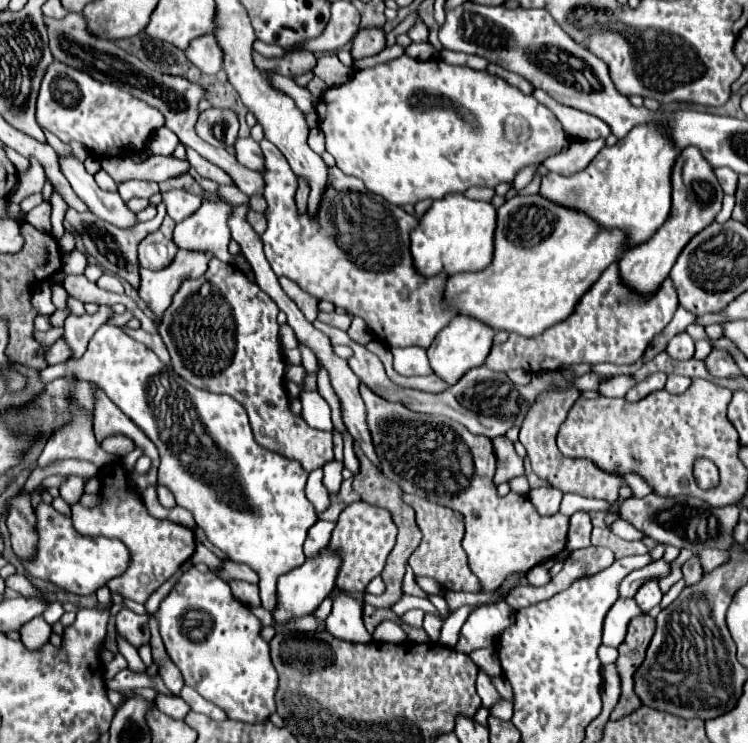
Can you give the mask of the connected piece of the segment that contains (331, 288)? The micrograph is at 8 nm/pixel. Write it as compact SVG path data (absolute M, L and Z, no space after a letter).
M263 139L259 145L265 159L261 175L265 181L263 197L267 201L267 231L261 237L265 245L265 257L275 275L285 275L297 285L301 285L305 293L317 299L331 301L335 307L343 307L347 313L361 317L369 325L369 329L381 329L375 333L387 347L417 345L427 349L437 337L437 333L457 313L453 313L453 309L441 303L441 289L447 277L421 277L419 273L413 273L413 261L409 253L409 229L417 225L417 217L407 215L401 207L385 201L381 195L371 193L363 185L363 181L345 175L339 167L329 167L329 181L321 197L317 217L311 217L309 211L299 213L295 203L297 175L293 173L293 169L289 169L289 163L285 161L283 153L273 143Z

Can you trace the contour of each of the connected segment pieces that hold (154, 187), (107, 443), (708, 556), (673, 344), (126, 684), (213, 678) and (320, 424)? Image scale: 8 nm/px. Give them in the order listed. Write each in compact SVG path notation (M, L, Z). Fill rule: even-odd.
M125 181L119 185L119 193L123 201L129 201L133 197L153 197L155 193L160 192L159 185L149 181Z
M121 433L105 437L99 445L101 445L101 449L105 449L107 453L113 453L115 457L123 457L123 455L127 455L135 449L135 443L129 437L121 435Z
M705 549L705 551L699 553L699 557L701 557L703 571L709 571L717 565L723 565L729 559L729 553L713 553L713 549Z
M679 333L679 335L675 335L671 341L669 341L669 345L667 345L667 349L665 349L673 359L691 359L693 357L693 353L695 353L695 341L691 339L691 335L689 333Z
M123 669L123 671L119 671L113 679L109 679L109 681L107 681L107 687L109 687L109 689L115 689L115 691L121 691L127 699L132 697L133 689L137 689L137 687L151 687L151 689L159 689L163 694L173 696L165 685L161 683L159 677L149 677L147 673L135 675L135 673L131 673L129 669Z
M191 567L179 577L153 617L159 623L159 633L167 655L183 673L185 685L193 685L193 689L197 689L207 701L221 707L233 721L267 721L269 715L275 713L273 697L277 689L277 673L269 659L269 645L259 635L261 621L231 595L231 589L223 579L219 579L211 571L199 573L195 567Z
M305 391L301 393L301 403L303 403L303 417L307 417L307 425L315 429L325 429L331 431L331 407L327 401L319 395L319 391Z

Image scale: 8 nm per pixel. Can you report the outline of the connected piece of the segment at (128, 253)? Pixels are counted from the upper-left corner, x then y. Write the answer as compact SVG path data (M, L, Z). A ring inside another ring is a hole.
M159 203L157 205L157 215L151 219L151 221L145 221L141 225L137 225L137 229L117 229L115 225L109 225L107 221L101 221L99 217L93 217L93 213L79 213L75 209L67 209L65 213L65 221L75 229L75 233L79 233L79 237L83 239L85 243L85 249L87 249L87 255L95 257L97 263L105 269L105 271L111 271L111 273L117 273L121 279L133 283L133 287L137 287L137 245L139 241L151 233L151 231L157 231L163 223L163 217L167 215L165 211L165 203Z

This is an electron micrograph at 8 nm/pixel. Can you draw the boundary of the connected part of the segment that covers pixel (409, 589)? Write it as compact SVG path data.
M407 569L405 577L403 577L403 593L407 593L407 595L415 595L415 597L427 597L427 593L421 591L421 587L415 583L415 579L413 579L413 571L411 571L411 569Z

